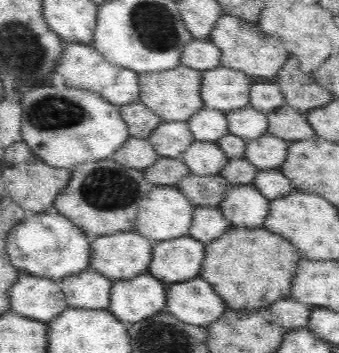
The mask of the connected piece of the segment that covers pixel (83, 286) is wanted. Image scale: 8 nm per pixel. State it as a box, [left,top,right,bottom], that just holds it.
[61,269,113,309]

